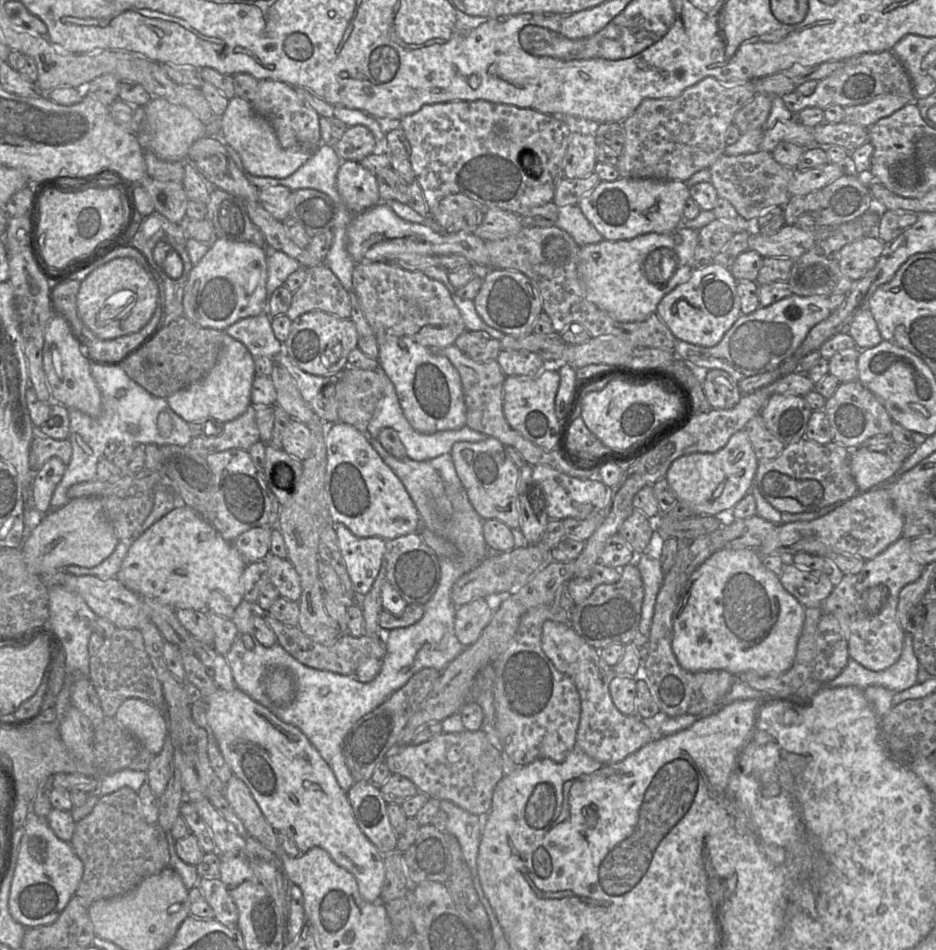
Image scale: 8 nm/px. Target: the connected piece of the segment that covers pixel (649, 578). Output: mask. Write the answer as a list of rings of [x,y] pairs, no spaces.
[[[642,554],[636,568],[641,574],[644,585],[644,599],[641,609],[641,620],[638,631],[648,636],[654,612],[657,594],[664,580],[664,570],[661,560]]]

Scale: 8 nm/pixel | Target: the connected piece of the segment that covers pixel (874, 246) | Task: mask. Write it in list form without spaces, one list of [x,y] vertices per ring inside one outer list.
[[[877,237],[862,238],[845,245],[837,253],[840,271],[853,280],[872,270],[887,248],[887,243]]]

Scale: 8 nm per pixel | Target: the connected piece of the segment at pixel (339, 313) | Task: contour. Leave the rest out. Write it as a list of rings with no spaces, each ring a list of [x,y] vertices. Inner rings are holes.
[[[323,263],[308,269],[305,281],[293,293],[291,305],[285,316],[293,321],[313,311],[324,312],[343,319],[351,317],[350,292]]]

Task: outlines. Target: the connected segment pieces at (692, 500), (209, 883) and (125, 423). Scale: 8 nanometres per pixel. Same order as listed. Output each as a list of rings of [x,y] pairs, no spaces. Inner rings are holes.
[[[742,430],[733,434],[728,443],[717,452],[693,453],[676,459],[670,465],[664,479],[678,500],[686,504],[695,516],[716,516],[722,512],[729,512],[750,492],[758,462],[749,437]]]
[[[201,878],[198,888],[213,909],[214,919],[228,927],[235,927],[238,919],[237,908],[225,885],[217,878]]]
[[[91,365],[91,375],[101,394],[102,413],[93,418],[79,410],[69,410],[72,456],[61,481],[57,484],[48,512],[55,512],[68,501],[68,490],[78,483],[96,481],[97,465],[110,442],[123,445],[153,444],[158,447],[176,445],[186,447],[192,440],[189,423],[172,411],[165,398],[156,397],[134,382],[122,367]],[[160,413],[169,416],[171,430],[161,433],[157,427]]]

